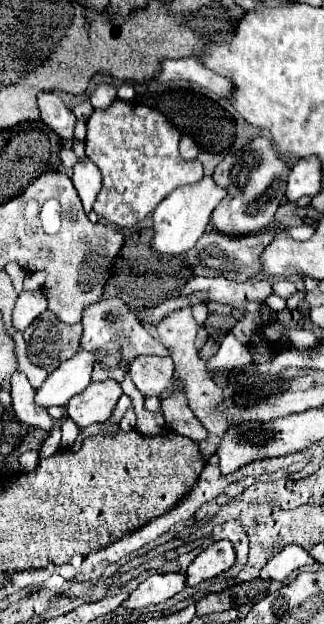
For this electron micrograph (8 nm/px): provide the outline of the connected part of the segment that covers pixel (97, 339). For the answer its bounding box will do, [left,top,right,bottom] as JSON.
[81,298,167,384]

